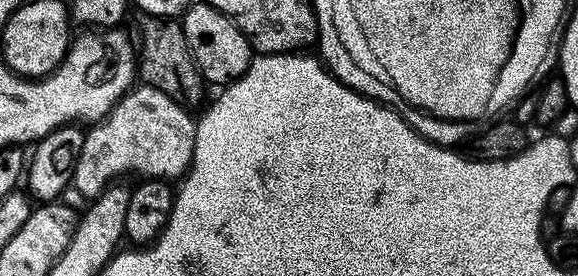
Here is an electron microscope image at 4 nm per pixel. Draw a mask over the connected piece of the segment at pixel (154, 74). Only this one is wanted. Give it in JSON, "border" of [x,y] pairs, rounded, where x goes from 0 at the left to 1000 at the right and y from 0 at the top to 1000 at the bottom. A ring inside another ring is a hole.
{"border":[[[299,65],[244,69],[235,120],[235,268],[251,308],[298,348],[298,362],[315,373],[324,391],[348,388],[349,351],[356,341],[360,301],[343,261],[336,207],[329,196],[325,145],[318,145],[313,76]]]}

